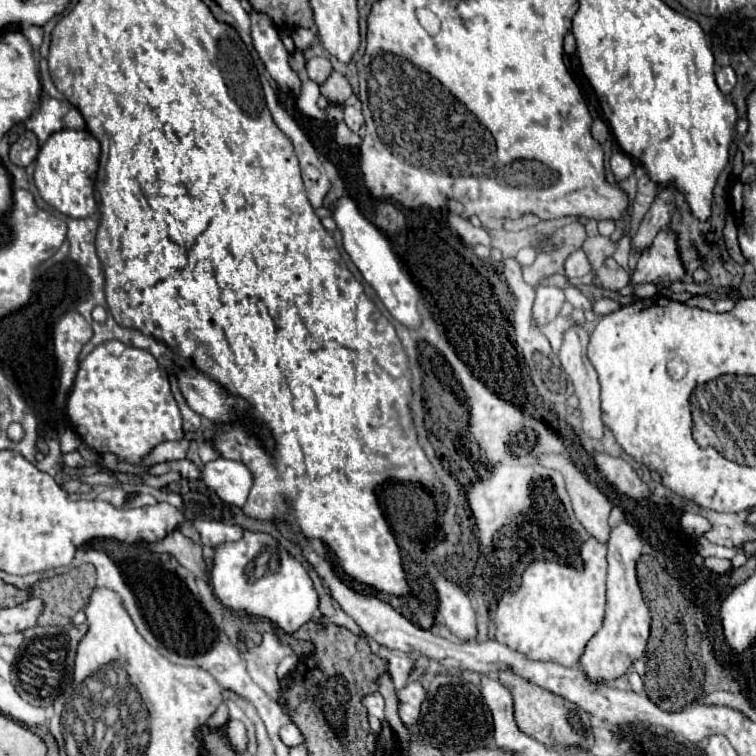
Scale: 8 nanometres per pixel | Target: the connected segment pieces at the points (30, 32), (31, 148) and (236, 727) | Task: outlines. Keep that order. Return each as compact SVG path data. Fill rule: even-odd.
M20 26L22 34L30 40L30 44L34 46L34 54L36 54L36 60L40 60L40 44L42 44L42 30L38 26Z
M26 130L12 146L10 146L10 160L12 160L12 164L16 164L16 166L28 166L34 158L36 158L36 154L38 154L38 140L36 140L36 136L30 132L30 130Z
M228 720L228 724L224 726L224 732L226 732L226 738L228 738L228 744L234 752L244 752L246 750L246 744L248 744L248 736L246 736L246 728L242 722L238 720Z

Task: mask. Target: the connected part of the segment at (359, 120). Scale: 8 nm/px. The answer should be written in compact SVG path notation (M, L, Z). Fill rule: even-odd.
M346 106L346 108L344 108L344 122L348 124L348 128L350 128L352 132L358 132L360 126L364 124L364 116L362 116L362 112L360 112L358 108Z

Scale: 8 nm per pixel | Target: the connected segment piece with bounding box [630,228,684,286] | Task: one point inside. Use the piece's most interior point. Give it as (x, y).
(663, 262)

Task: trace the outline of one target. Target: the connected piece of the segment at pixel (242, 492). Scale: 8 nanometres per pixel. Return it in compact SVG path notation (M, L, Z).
M216 458L202 468L202 482L230 506L244 506L252 488L250 470L236 460Z

